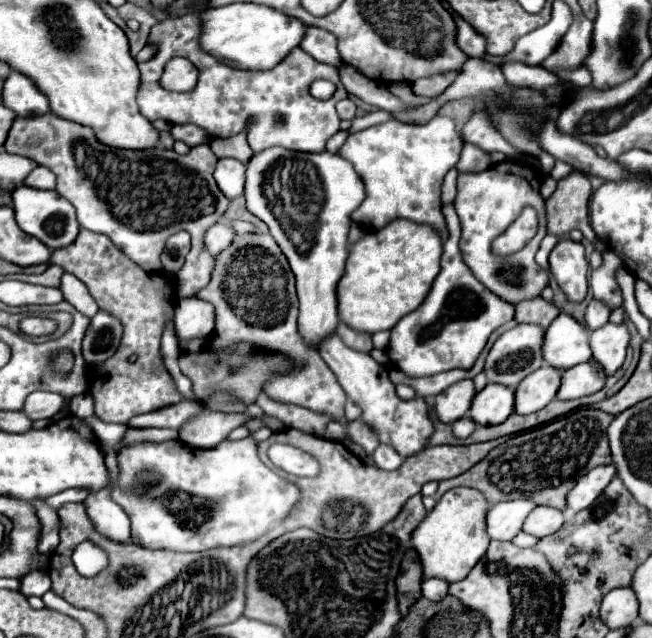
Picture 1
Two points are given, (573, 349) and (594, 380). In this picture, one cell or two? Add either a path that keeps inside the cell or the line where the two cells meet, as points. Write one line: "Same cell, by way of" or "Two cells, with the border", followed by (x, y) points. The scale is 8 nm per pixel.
Two cells, with the border (562, 371), (568, 370), (568, 368), (573, 368), (578, 364), (584, 364), (584, 362), (589, 362), (592, 359)

